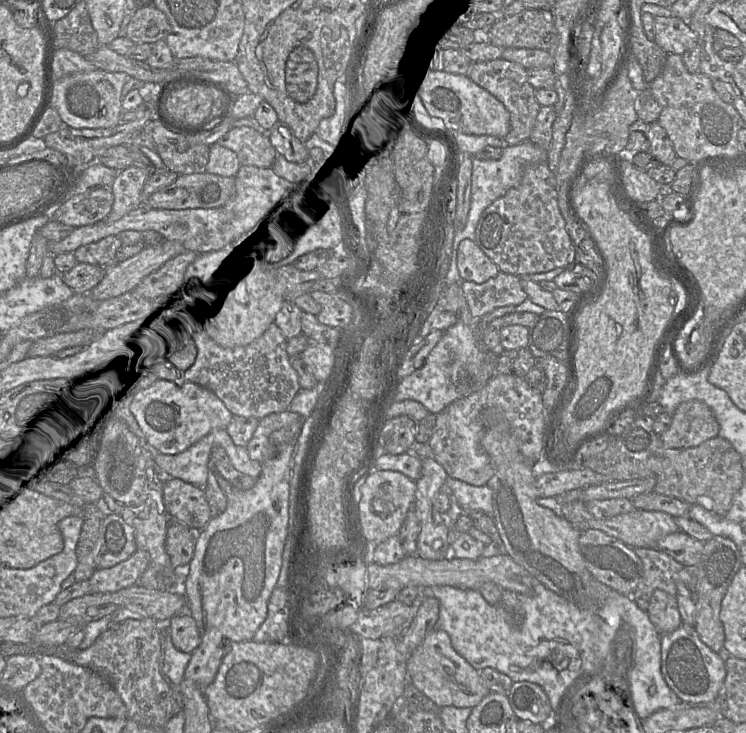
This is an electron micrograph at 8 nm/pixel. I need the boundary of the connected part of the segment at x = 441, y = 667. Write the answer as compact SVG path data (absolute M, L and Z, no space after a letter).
M435 628L429 632L406 664L410 682L440 708L473 708L490 693L479 671L453 648L450 636L444 630Z

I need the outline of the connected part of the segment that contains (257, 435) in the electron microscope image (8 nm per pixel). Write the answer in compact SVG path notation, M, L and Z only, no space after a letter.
M290 410L263 417L246 446L249 457L263 463L275 457L285 446L296 444L305 420Z

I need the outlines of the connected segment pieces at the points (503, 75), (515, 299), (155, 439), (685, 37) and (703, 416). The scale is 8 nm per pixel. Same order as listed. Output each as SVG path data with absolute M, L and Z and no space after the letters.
M503 58L474 62L468 77L495 96L510 113L510 131L504 138L507 145L514 146L529 140L541 105L535 98L535 89L528 82L527 69Z
M499 272L496 277L482 284L462 280L460 286L475 320L496 308L516 306L528 298L522 288L521 278L504 272Z
M159 381L153 388L143 390L130 399L130 411L144 433L147 443L165 455L181 453L212 431L226 429L233 417L213 392L192 382L177 386L170 381Z
M655 16L654 41L667 54L682 55L698 45L698 35L688 21L676 16Z
M690 400L678 406L670 428L660 437L667 448L690 448L719 436L719 430L711 408L700 400Z

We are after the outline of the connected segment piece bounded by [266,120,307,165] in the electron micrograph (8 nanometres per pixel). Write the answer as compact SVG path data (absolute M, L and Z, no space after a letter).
M279 120L266 132L271 145L279 155L287 161L304 165L307 159L307 149L304 143L300 142L292 130Z

